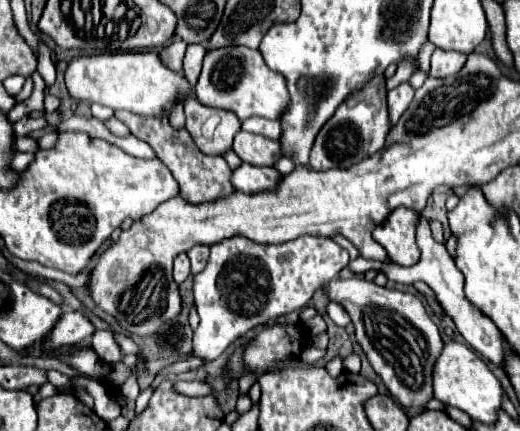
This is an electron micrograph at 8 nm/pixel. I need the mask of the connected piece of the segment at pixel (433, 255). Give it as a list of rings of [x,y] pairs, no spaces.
[[[418,218],[418,226],[416,226],[416,240],[418,240],[418,248],[422,250],[422,256],[420,260],[412,266],[412,268],[404,268],[404,266],[398,266],[398,264],[392,264],[392,266],[384,266],[384,264],[378,264],[378,262],[372,262],[372,260],[366,260],[366,258],[356,258],[348,264],[350,270],[354,270],[356,274],[358,272],[368,272],[370,268],[376,268],[378,272],[386,274],[388,280],[394,280],[394,282],[400,282],[400,284],[414,284],[416,280],[424,280],[438,296],[438,302],[442,304],[444,312],[454,320],[458,332],[464,336],[464,340],[474,348],[478,350],[484,358],[492,360],[494,364],[502,366],[502,342],[500,342],[500,332],[498,328],[492,324],[492,320],[488,320],[488,316],[484,316],[476,306],[472,306],[468,302],[468,298],[464,296],[464,276],[462,272],[456,268],[454,264],[454,258],[450,256],[450,252],[446,250],[446,244],[442,242],[436,242],[432,232],[430,232],[430,226],[428,226],[428,220],[426,218]]]

